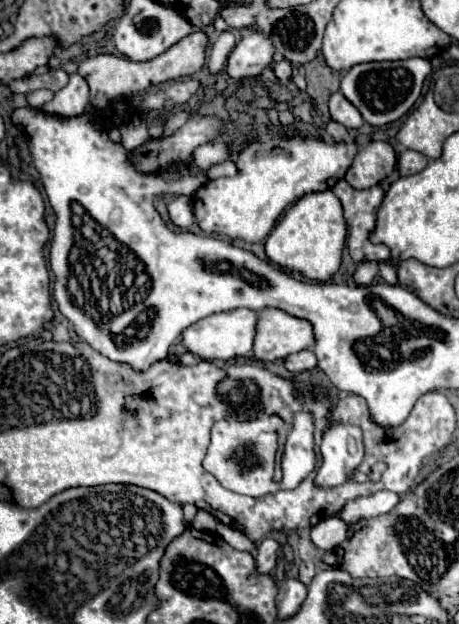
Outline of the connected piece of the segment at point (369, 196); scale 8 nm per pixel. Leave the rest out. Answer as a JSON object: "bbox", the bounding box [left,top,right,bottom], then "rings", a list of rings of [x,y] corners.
{"bbox":[331,179,389,263],"rings":[[[339,179],[337,185],[331,189],[337,199],[341,201],[343,205],[343,211],[345,211],[345,221],[347,221],[347,227],[349,227],[349,237],[347,237],[347,247],[349,247],[349,255],[353,261],[361,263],[361,261],[389,261],[389,247],[385,245],[375,245],[371,243],[369,235],[373,233],[375,229],[375,219],[377,219],[377,209],[383,201],[383,189],[381,185],[375,185],[373,189],[365,189],[365,191],[357,191],[353,189],[345,179]]]}

